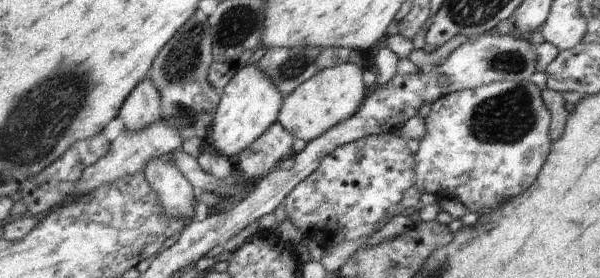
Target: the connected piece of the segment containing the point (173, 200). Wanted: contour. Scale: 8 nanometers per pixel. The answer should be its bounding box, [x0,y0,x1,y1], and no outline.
[145,152,198,223]

